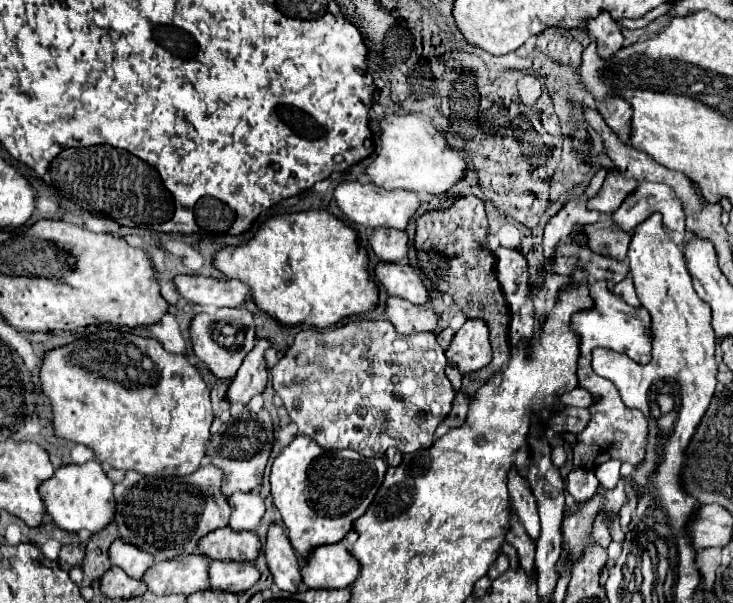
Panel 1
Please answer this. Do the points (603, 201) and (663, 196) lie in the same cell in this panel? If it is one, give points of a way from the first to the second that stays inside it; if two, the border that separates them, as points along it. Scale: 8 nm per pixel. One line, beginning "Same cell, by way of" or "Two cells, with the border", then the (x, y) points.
Two cells, with the border (610, 216), (618, 210), (627, 197), (630, 197), (638, 189), (639, 183)

